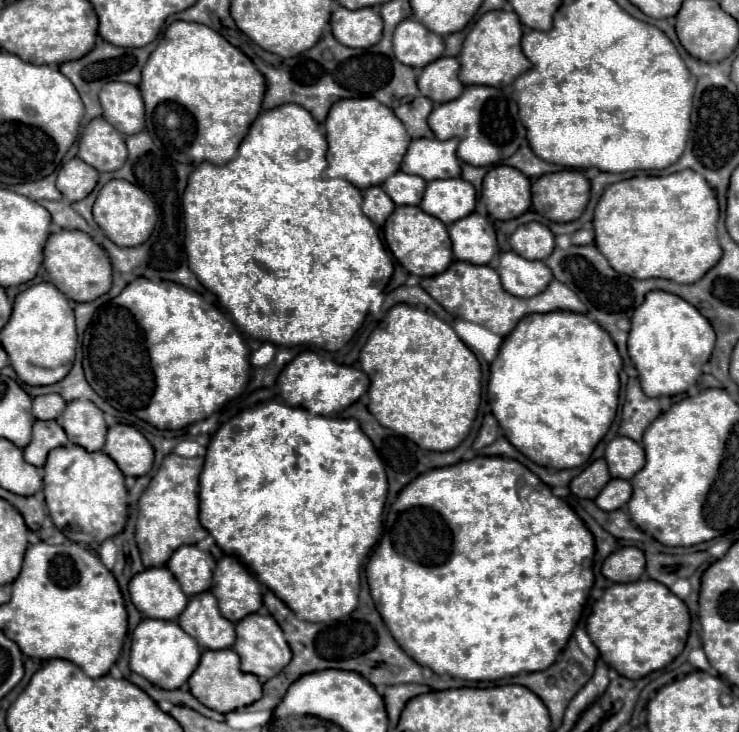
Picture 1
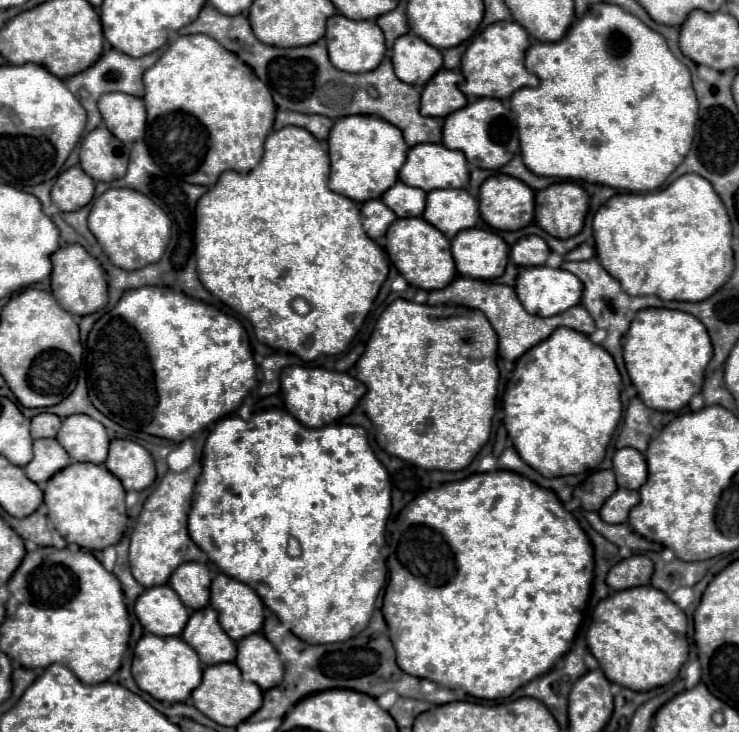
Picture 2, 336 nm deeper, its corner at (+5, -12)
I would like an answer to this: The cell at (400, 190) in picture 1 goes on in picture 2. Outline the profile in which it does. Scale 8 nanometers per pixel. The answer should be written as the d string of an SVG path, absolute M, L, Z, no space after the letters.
M401 181L395 183L381 199L397 217L419 217L427 205L427 193L423 193L423 189L411 189Z

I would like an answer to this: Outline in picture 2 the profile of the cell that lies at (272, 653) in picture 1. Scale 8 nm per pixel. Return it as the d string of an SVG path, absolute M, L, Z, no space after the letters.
M253 633L251 637L243 637L243 641L237 641L237 651L235 663L245 679L257 683L263 691L279 685L283 679L283 663L265 635Z

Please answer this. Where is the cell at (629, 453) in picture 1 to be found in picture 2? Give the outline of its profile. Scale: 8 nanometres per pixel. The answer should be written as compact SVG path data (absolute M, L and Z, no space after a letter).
M623 447L613 455L613 471L619 487L639 489L647 481L645 455L633 447Z

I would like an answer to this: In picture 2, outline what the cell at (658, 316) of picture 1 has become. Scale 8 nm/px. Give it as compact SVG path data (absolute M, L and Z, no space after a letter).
M641 309L631 321L631 327L625 335L625 345L623 345L623 359L625 359L627 373L633 385L637 387L643 403L655 411L679 411L689 403L693 395L701 393L705 367L711 355L713 355L713 347L705 325L691 313L671 311L671 309Z

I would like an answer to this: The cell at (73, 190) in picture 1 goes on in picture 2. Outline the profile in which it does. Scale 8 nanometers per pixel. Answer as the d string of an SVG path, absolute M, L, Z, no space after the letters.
M75 165L57 177L51 189L51 199L61 211L77 211L93 199L93 193L95 181Z

